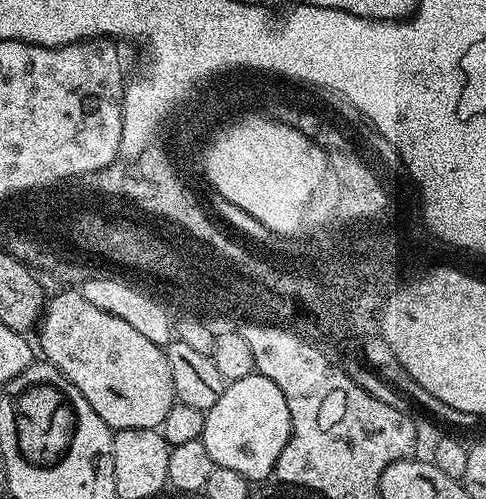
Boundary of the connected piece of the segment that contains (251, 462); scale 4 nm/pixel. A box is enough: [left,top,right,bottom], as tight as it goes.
[203,374,291,481]

